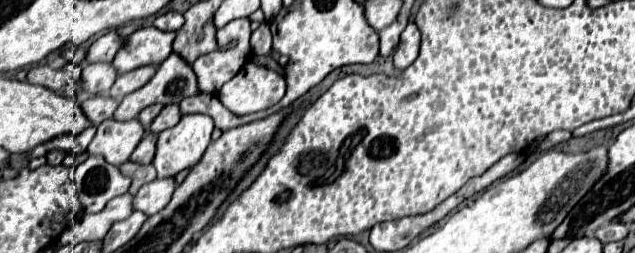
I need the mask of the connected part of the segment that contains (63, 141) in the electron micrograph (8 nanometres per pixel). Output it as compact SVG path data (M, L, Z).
M90 126L77 136L61 135L48 142L40 144L30 152L30 160L39 156L46 156L48 152L59 149L66 154L79 154L86 151L95 136L97 127Z

